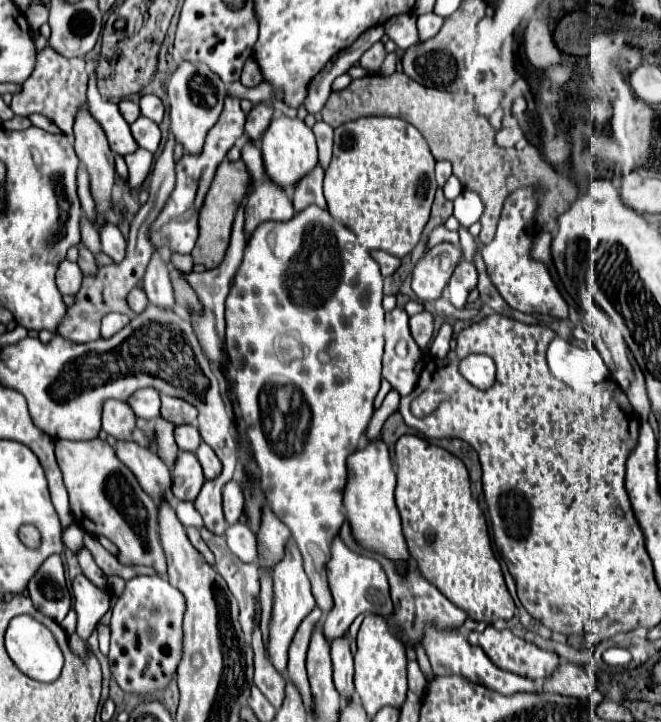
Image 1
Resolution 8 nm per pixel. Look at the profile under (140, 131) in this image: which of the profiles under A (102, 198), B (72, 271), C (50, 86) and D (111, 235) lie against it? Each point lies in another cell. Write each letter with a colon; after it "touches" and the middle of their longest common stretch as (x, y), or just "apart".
A: apart
B: apart
C: apart
D: apart

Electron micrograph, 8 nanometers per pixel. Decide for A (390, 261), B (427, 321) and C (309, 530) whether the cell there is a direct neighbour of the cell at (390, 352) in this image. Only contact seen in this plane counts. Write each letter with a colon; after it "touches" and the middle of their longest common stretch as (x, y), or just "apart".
A: apart
B: touches (413, 337)
C: touches (384, 346)

